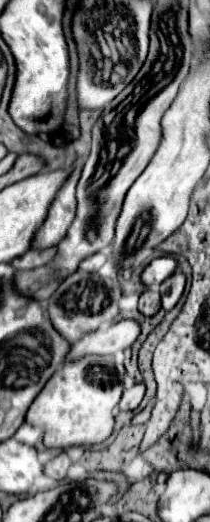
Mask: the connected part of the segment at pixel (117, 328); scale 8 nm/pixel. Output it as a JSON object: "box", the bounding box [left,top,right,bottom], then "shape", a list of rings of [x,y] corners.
{"box":[68,319,142,359],"shape":[[[122,319],[112,325],[104,325],[94,333],[88,333],[84,339],[76,341],[72,345],[72,351],[68,353],[68,359],[80,357],[80,355],[110,355],[116,351],[124,351],[134,345],[138,339],[142,327],[134,319]]]}

